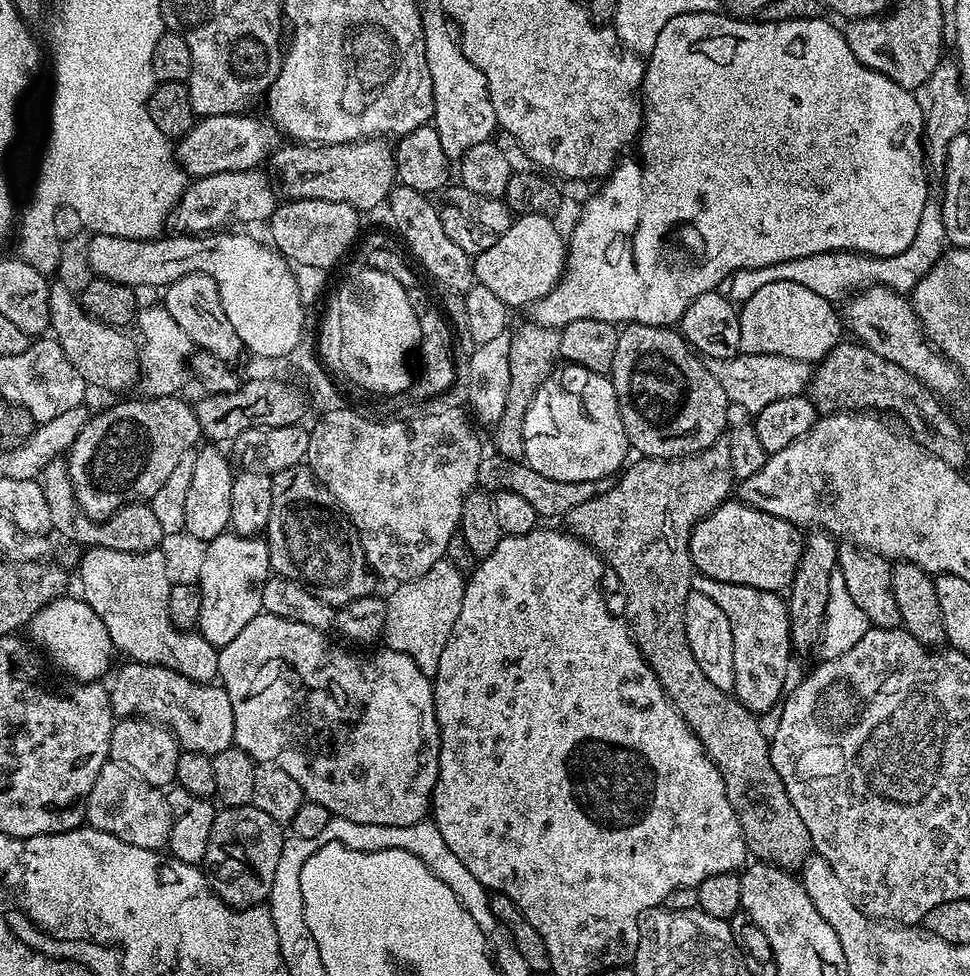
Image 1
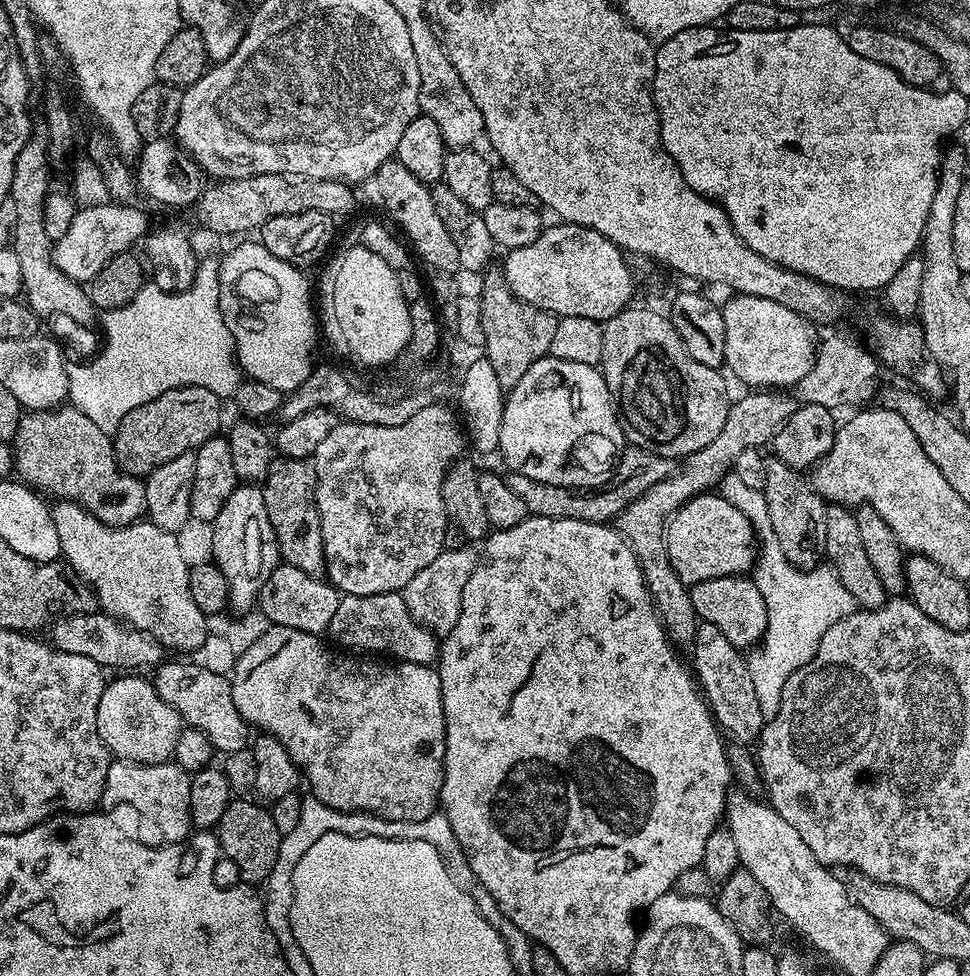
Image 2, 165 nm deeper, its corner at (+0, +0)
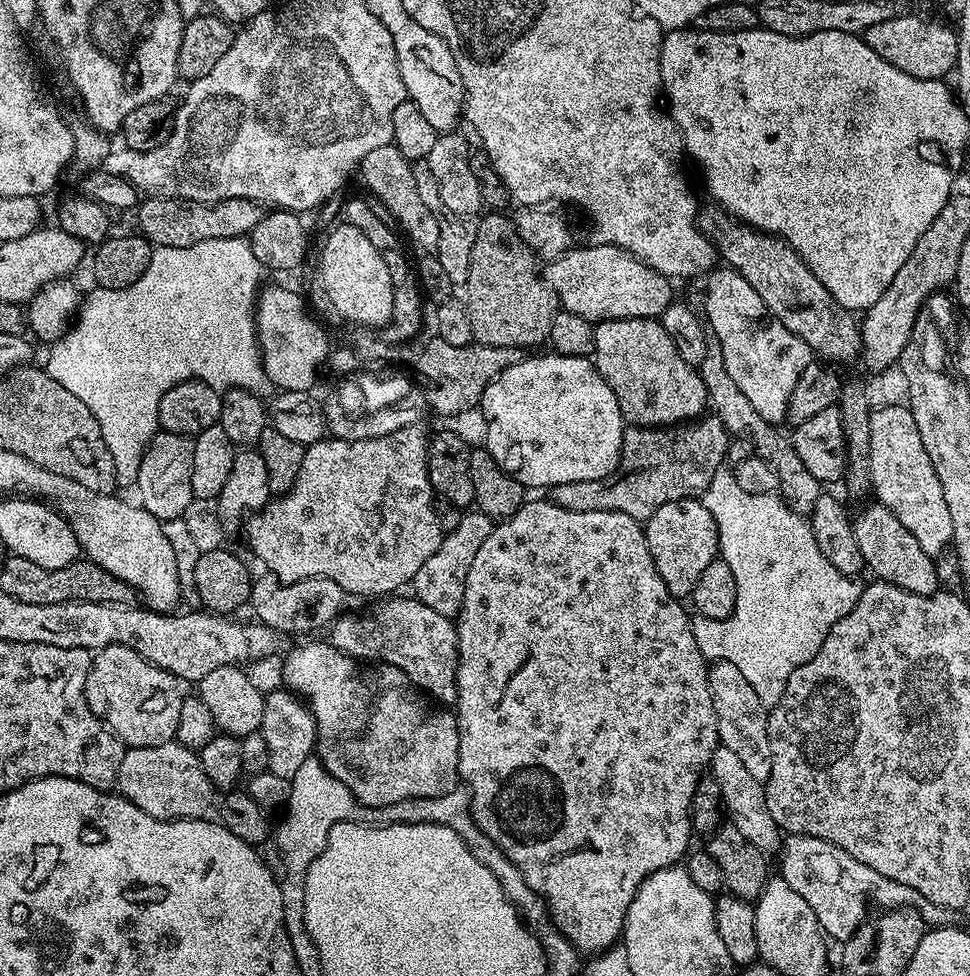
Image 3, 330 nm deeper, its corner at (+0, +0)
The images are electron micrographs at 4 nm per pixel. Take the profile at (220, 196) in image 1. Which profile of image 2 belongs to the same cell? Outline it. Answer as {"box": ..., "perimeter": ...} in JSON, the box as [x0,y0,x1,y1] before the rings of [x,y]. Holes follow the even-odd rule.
{"box":[52,202,149,285],"perimeter":[[[105,202],[81,207],[76,213],[70,230],[55,241],[52,260],[58,270],[80,285],[87,285],[118,254],[129,251],[149,231],[148,216],[140,208],[130,208],[126,202]]]}

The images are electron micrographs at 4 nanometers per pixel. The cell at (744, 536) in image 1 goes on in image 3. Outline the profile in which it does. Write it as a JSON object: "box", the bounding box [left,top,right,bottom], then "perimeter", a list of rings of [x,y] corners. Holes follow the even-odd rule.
{"box":[643,498,720,598],"perimeter":[[[693,498],[666,502],[666,506],[658,506],[654,514],[643,525],[644,537],[650,546],[650,558],[654,558],[654,566],[666,582],[666,590],[677,598],[691,597],[698,578],[702,578],[702,570],[717,559],[720,551],[720,535],[718,526],[706,510],[703,499]]]}

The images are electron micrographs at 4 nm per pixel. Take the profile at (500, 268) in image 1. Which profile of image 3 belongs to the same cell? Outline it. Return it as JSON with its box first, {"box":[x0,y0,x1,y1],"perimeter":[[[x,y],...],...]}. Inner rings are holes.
{"box":[543,244,673,322],"perimeter":[[[613,244],[587,247],[573,246],[543,269],[543,279],[560,297],[563,311],[593,322],[630,318],[646,320],[659,318],[673,303],[673,281],[631,256],[626,249]]]}

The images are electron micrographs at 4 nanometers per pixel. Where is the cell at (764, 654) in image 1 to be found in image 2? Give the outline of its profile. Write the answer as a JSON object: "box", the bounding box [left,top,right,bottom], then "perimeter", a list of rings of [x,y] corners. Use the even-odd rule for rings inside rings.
{"box":[691,576,768,650],"perimeter":[[[743,576],[710,578],[691,585],[694,610],[701,621],[718,626],[736,648],[751,650],[759,645],[768,629],[768,607],[755,579]]]}

